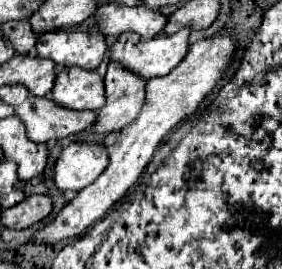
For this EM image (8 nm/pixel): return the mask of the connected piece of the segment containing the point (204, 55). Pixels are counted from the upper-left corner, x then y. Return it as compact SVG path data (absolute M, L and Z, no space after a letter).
M229 35L207 37L207 39L191 45L187 55L183 57L183 61L171 73L167 73L165 77L149 79L147 87L145 87L147 89L145 105L143 105L139 117L131 125L121 129L117 139L111 145L107 145L107 153L109 153L107 169L91 185L87 185L71 201L67 201L63 205L63 209L55 215L55 219L51 219L43 227L39 227L33 233L31 243L41 245L41 243L57 243L57 241L75 241L93 223L101 221L107 215L107 211L129 191L129 187L137 183L139 175L149 165L149 161L155 153L155 147L161 143L161 139L181 119L191 115L199 107L199 103L205 99L205 95L217 85L217 81L221 79L223 71L227 69L229 61L233 57L233 49L235 49L235 41Z

